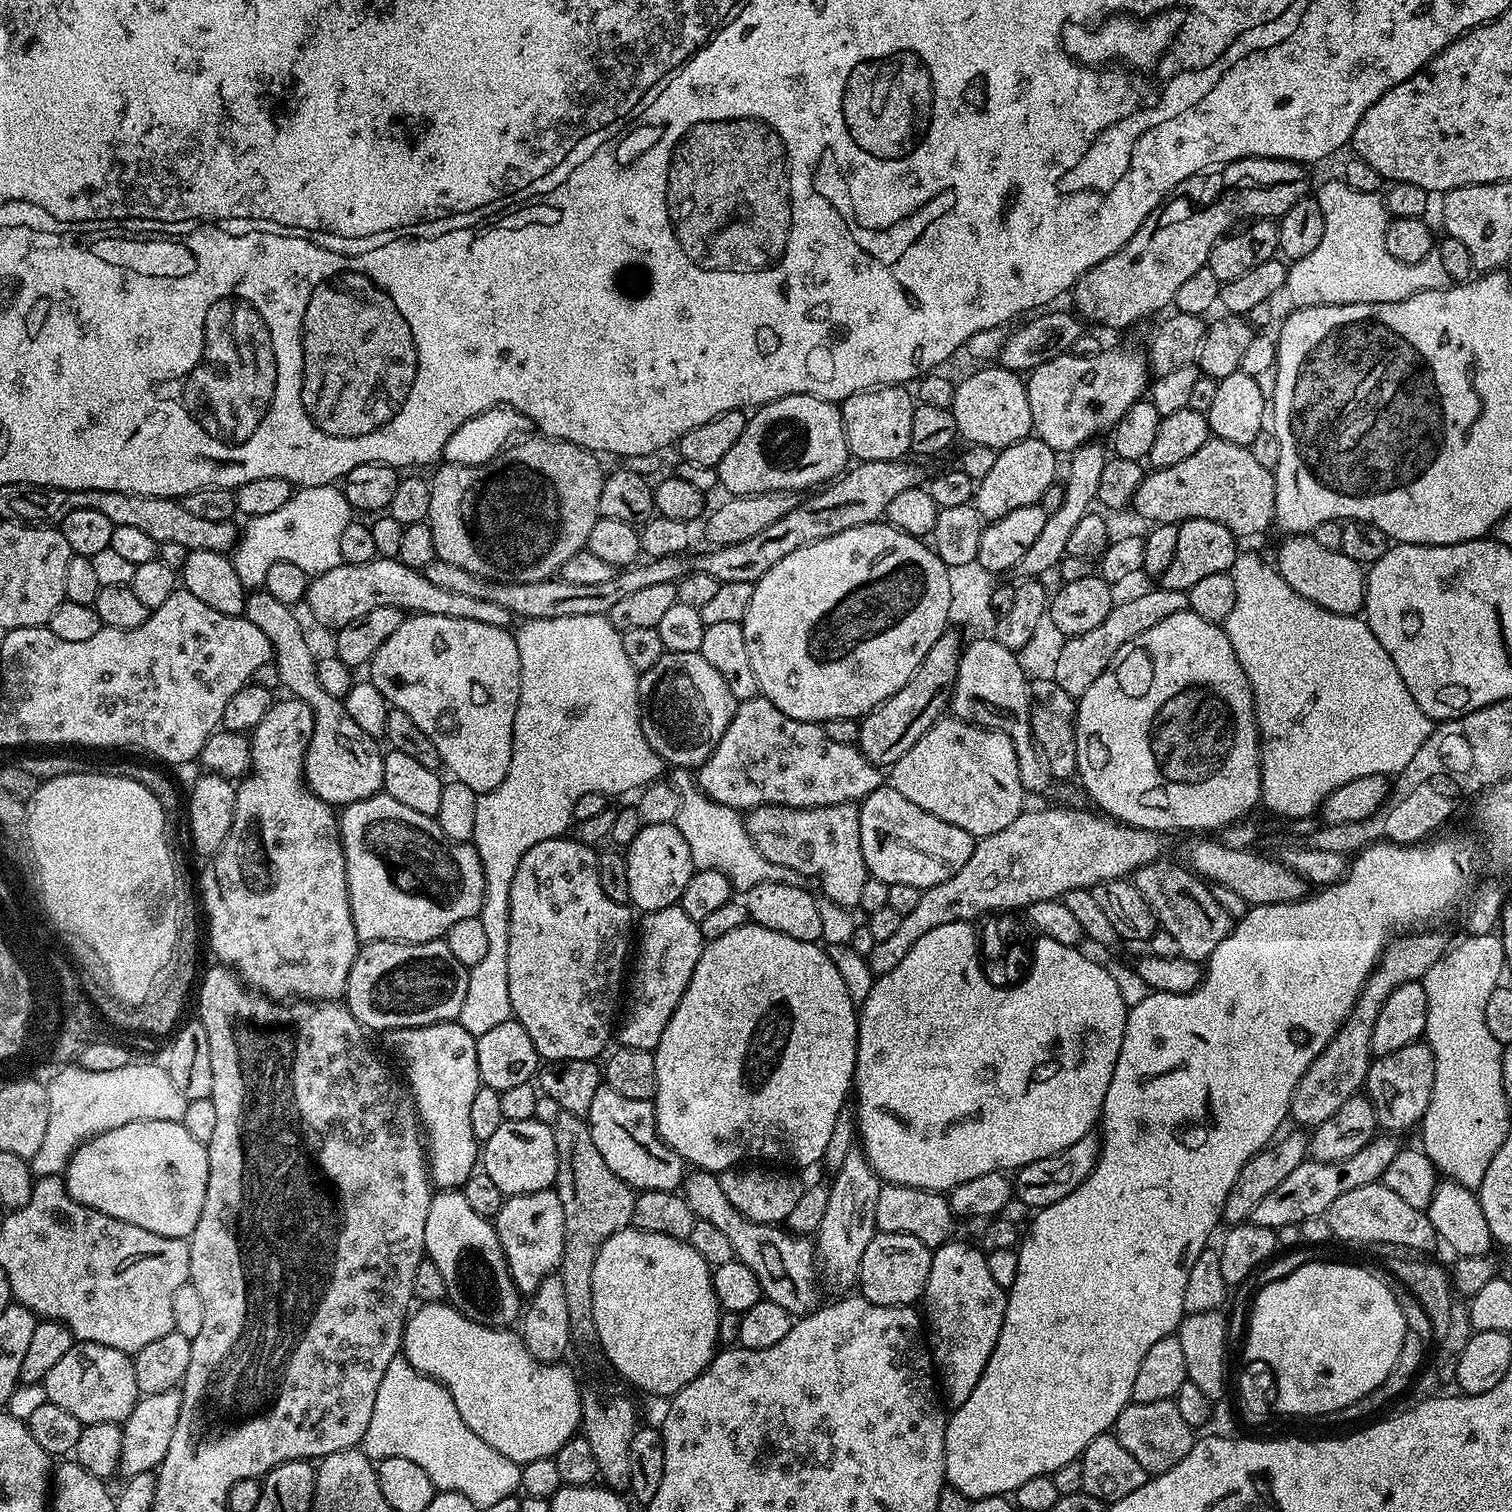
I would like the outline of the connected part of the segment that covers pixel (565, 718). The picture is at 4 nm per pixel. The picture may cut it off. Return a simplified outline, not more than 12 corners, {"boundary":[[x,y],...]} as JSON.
{"boundary":[[607,616],[524,620],[506,778],[479,793],[487,953],[458,1023],[513,1019],[510,882],[574,802],[659,781]]}

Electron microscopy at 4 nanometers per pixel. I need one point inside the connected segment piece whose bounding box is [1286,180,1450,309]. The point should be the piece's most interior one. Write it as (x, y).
(1351, 265)

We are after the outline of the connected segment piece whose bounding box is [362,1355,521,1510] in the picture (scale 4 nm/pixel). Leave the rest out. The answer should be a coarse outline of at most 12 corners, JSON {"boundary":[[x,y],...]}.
{"boundary":[[398,1355],[362,1441],[477,1510],[521,1491],[447,1388]]}

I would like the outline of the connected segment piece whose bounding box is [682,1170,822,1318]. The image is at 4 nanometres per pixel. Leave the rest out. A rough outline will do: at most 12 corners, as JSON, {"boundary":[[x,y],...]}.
{"boundary":[[714,1172],[682,1195],[726,1234],[761,1293],[796,1318],[821,1303],[809,1237],[744,1217]]}

